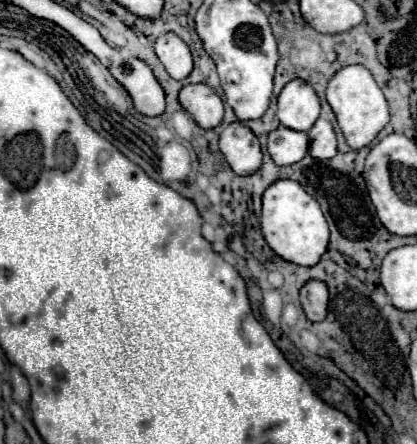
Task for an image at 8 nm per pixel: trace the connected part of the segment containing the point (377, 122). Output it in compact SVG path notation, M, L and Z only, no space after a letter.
M348 65L334 73L326 87L326 99L336 115L338 127L352 149L362 149L388 125L388 103L382 89L376 85L372 73L362 65Z

